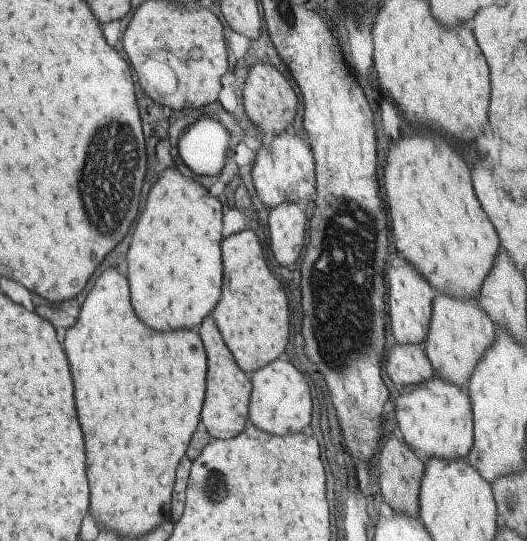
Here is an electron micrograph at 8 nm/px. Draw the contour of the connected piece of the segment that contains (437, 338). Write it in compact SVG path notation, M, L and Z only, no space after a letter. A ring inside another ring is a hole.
M436 294L432 319L423 345L426 357L433 367L433 375L466 388L478 362L495 342L498 329L478 301L457 300L444 294Z

